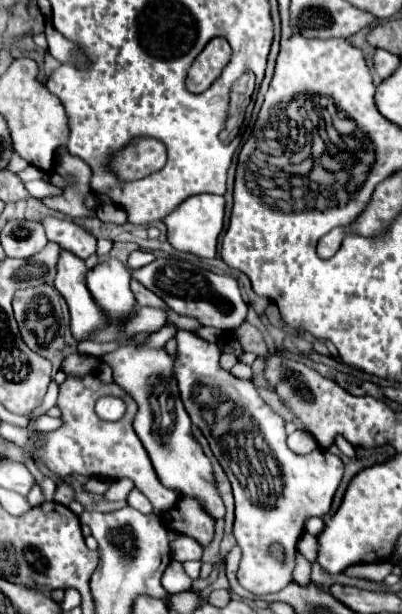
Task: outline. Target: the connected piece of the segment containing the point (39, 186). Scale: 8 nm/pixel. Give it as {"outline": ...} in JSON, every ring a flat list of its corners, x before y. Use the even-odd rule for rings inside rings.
{"outline":[[40,179,40,181,26,181,24,183,24,187,28,187,28,193,32,195,32,197,36,197,36,199,44,199,44,197,56,197,56,193,58,193,58,189,56,187,52,187,48,181,44,181,44,179]]}

